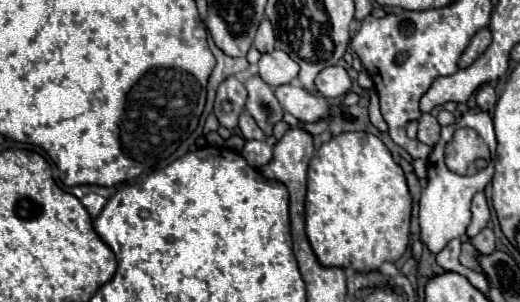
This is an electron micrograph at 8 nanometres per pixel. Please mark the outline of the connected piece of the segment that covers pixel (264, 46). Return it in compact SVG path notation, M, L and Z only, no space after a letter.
M264 19L258 27L258 33L256 33L256 41L254 41L254 47L260 51L260 53L270 53L274 49L274 31L272 31L272 25L268 19Z

